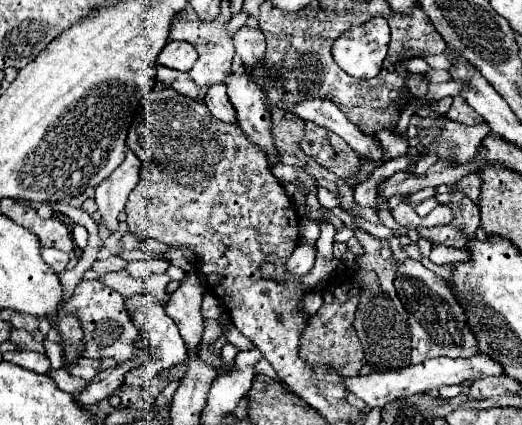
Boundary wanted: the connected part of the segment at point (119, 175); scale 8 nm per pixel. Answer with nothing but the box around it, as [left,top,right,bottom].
[96,149,140,233]

